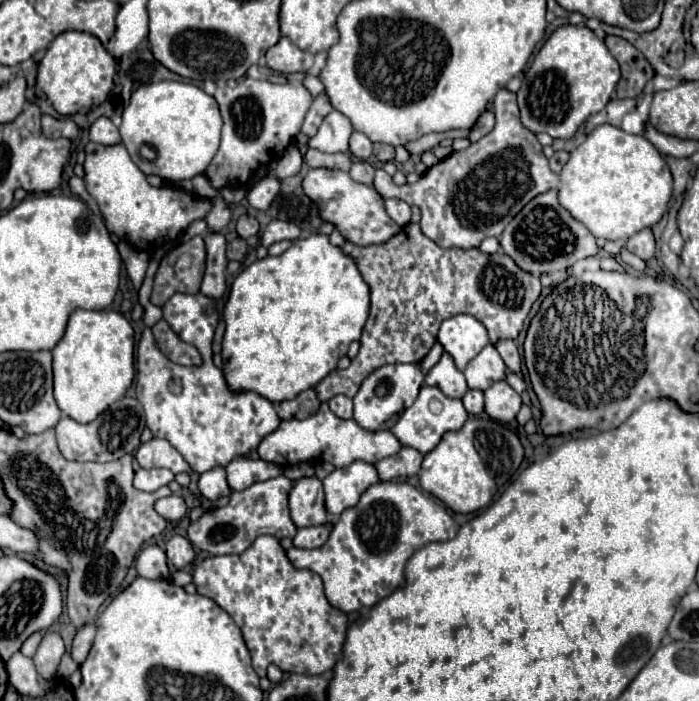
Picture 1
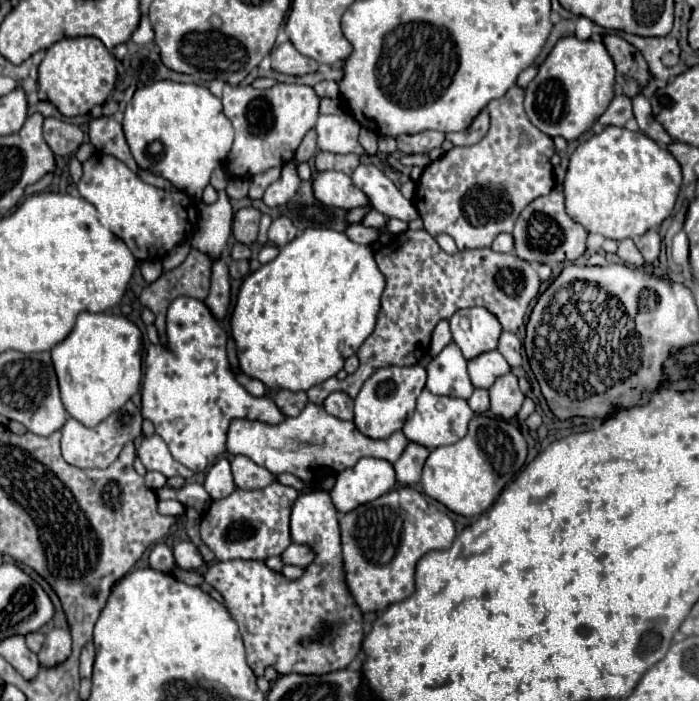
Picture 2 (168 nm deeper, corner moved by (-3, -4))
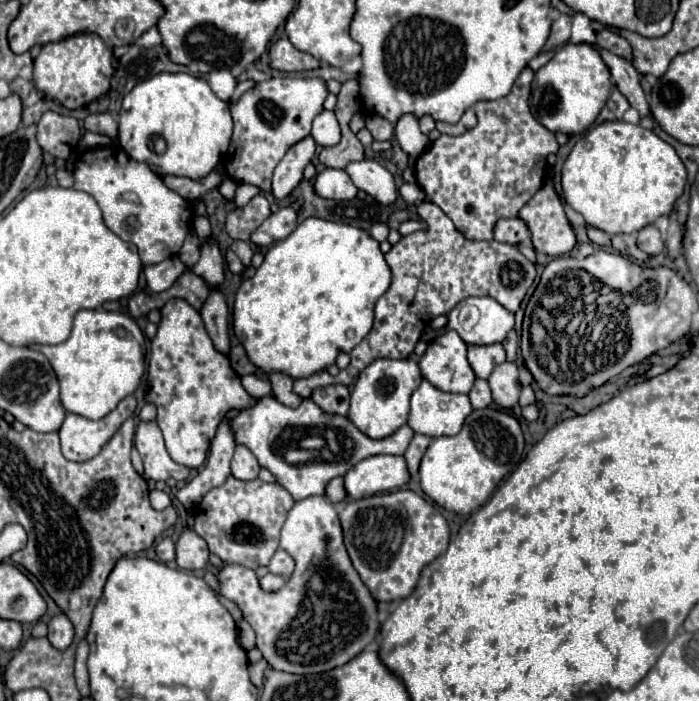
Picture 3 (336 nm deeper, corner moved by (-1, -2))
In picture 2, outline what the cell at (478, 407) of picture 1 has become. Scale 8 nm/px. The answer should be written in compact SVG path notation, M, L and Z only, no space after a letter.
M474 389L472 397L468 399L468 405L474 413L486 413L490 409L490 401L488 401L488 389Z

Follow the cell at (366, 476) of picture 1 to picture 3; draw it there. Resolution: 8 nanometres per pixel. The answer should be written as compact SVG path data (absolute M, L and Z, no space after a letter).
M368 457L344 475L346 499L370 497L402 487L410 481L404 457Z

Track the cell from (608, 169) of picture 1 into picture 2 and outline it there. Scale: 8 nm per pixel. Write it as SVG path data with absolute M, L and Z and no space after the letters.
M608 125L602 133L578 145L564 179L566 211L592 233L608 239L634 239L660 225L674 209L682 169L674 155L642 131Z

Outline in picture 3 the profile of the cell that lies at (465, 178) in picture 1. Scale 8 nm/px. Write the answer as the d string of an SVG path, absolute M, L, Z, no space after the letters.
M526 67L516 79L512 91L498 101L480 101L472 108L478 115L478 125L466 131L460 137L442 135L432 147L422 153L416 161L416 181L424 189L426 199L438 205L456 225L456 229L468 237L470 241L490 241L494 233L494 225L500 217L516 217L526 201L534 197L534 193L542 187L546 157L556 153L556 137L544 125L540 125L528 107L530 83L534 73Z

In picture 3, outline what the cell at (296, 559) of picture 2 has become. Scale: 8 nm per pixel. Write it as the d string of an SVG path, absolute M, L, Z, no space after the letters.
M278 549L272 557L272 561L268 563L268 569L270 569L270 573L290 577L292 571L294 571L294 559L288 553L284 553L284 549Z

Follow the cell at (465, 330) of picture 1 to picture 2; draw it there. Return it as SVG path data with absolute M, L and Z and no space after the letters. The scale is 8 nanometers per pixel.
M486 307L460 309L450 319L452 339L462 349L466 359L474 359L484 351L492 351L498 345L502 325L494 313Z

